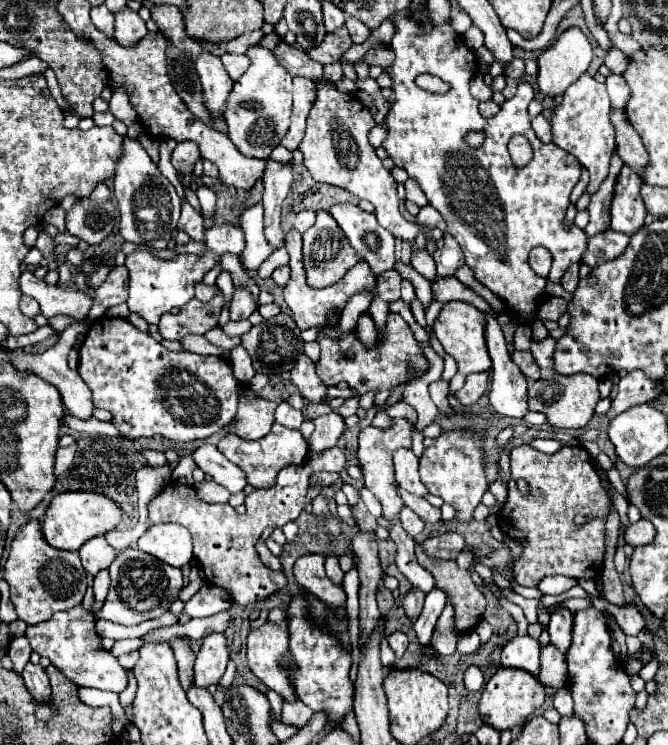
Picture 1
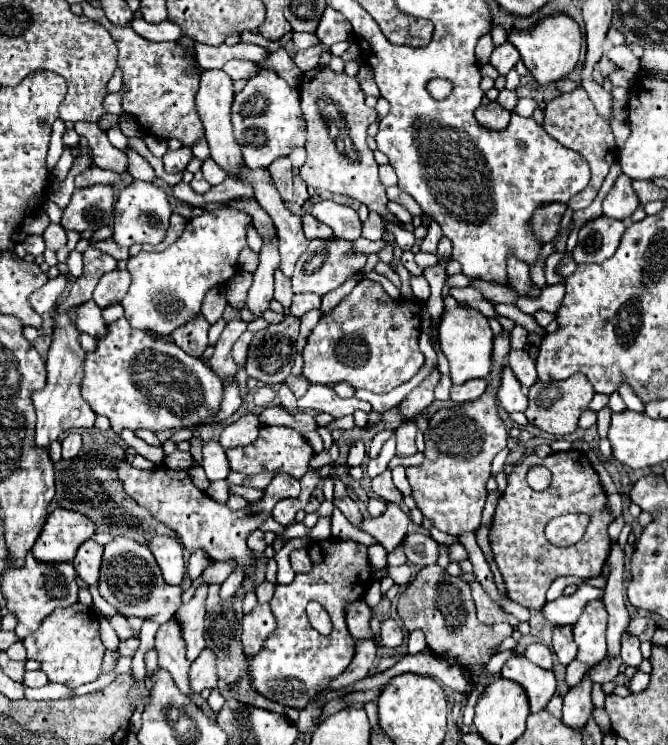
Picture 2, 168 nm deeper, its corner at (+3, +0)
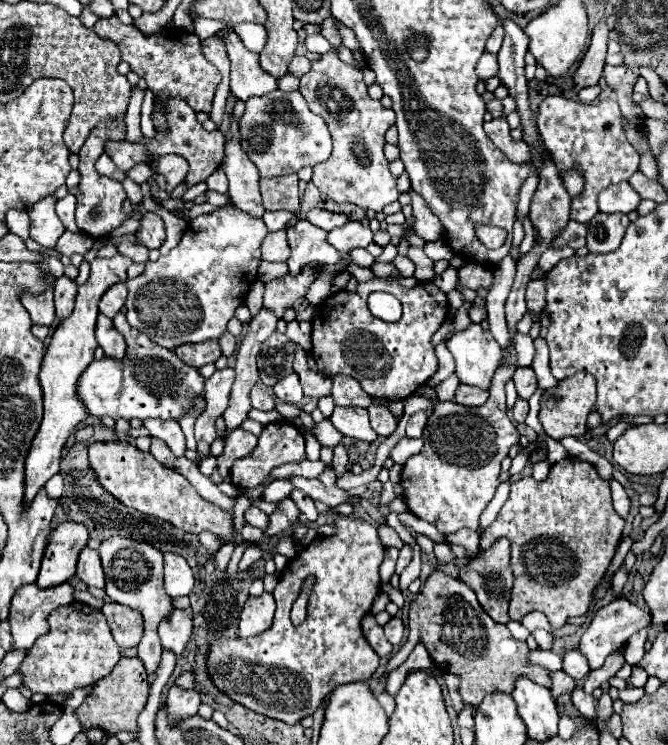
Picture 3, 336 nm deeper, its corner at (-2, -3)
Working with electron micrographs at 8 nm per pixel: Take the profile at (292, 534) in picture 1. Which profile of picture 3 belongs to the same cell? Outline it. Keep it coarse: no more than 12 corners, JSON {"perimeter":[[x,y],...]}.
{"perimeter":[[259,507],[245,511],[245,523],[259,527],[269,527],[269,515]]}

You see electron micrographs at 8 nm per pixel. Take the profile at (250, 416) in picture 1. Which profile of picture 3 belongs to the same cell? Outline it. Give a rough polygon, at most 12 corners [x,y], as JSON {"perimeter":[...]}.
{"perimeter":[[241,427],[225,439],[217,457],[223,481],[235,459],[249,455],[257,447],[257,437]]}

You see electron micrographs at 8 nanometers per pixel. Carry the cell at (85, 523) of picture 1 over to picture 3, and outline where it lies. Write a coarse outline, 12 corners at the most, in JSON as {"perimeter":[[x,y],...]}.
{"perimeter":[[59,523],[51,531],[39,587],[75,575],[89,531],[81,523]]}

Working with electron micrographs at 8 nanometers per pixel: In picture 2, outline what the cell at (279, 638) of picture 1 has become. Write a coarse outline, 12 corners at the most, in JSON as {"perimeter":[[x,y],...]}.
{"perimeter":[[258,602],[242,620],[244,654],[254,656],[274,628],[270,606]]}

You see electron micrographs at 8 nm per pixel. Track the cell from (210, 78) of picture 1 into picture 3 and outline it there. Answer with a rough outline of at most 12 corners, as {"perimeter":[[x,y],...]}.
{"perimeter":[[229,113],[221,163],[235,207],[261,217],[259,171],[239,143]]}

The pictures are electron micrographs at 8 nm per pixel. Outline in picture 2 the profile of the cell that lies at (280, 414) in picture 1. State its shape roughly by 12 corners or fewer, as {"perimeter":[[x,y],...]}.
{"perimeter":[[286,384],[278,388],[278,402],[290,414],[298,412],[296,396]]}

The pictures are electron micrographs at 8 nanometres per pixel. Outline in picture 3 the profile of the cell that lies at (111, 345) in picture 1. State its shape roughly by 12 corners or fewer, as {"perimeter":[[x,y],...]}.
{"perimeter":[[113,319],[123,359],[81,375],[95,417],[179,421],[205,377]]}

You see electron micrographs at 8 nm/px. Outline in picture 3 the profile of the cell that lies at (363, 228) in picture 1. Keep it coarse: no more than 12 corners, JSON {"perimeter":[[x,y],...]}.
{"perimeter":[[311,209],[307,219],[325,231],[349,221],[343,213]]}

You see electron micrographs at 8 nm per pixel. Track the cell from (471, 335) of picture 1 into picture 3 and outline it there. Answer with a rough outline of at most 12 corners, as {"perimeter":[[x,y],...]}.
{"perimeter":[[479,323],[447,341],[461,383],[489,389],[501,347]]}

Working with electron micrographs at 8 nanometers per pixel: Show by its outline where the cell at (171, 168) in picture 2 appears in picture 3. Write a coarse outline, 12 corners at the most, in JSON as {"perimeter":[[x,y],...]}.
{"perimeter":[[163,155],[157,171],[167,179],[167,191],[185,181],[189,163],[179,155]]}

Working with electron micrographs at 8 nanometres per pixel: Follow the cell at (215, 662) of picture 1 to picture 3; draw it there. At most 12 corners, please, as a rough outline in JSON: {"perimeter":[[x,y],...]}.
{"perimeter":[[173,685],[167,695],[169,717],[195,715],[201,693]]}

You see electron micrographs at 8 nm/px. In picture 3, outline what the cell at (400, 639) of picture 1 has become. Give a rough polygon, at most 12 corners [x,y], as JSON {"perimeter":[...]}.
{"perimeter":[[393,617],[383,629],[391,645],[401,643],[405,627]]}

